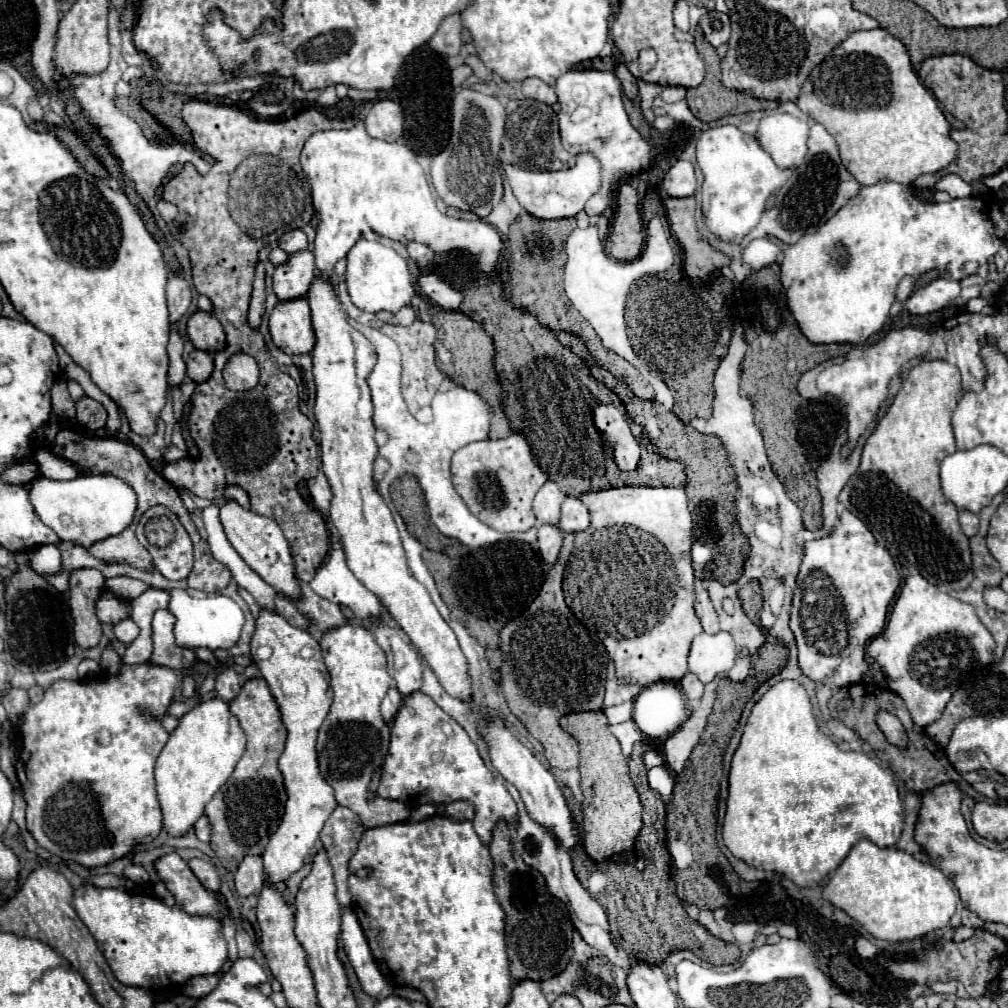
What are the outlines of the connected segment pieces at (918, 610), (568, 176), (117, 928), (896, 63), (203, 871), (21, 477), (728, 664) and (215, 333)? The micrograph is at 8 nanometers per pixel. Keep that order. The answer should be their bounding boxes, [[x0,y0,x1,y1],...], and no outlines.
[[866,575,994,727],[504,153,602,219],[72,885,226,989],[796,27,958,185],[188,859,222,893],[2,461,36,481],[688,633,738,683],[186,311,226,353]]

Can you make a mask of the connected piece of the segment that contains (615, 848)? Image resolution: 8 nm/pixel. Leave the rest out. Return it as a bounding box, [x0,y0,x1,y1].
[560,711,642,863]

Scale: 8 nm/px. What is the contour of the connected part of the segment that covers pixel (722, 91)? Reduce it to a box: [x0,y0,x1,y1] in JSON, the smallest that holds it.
[686,27,778,123]

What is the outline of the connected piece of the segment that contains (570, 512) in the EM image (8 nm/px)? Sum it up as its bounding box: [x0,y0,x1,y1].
[558,497,590,533]

